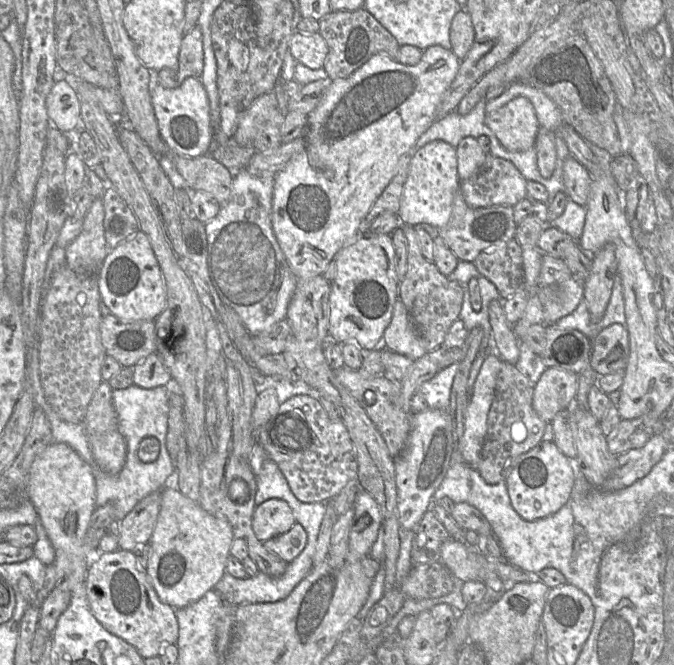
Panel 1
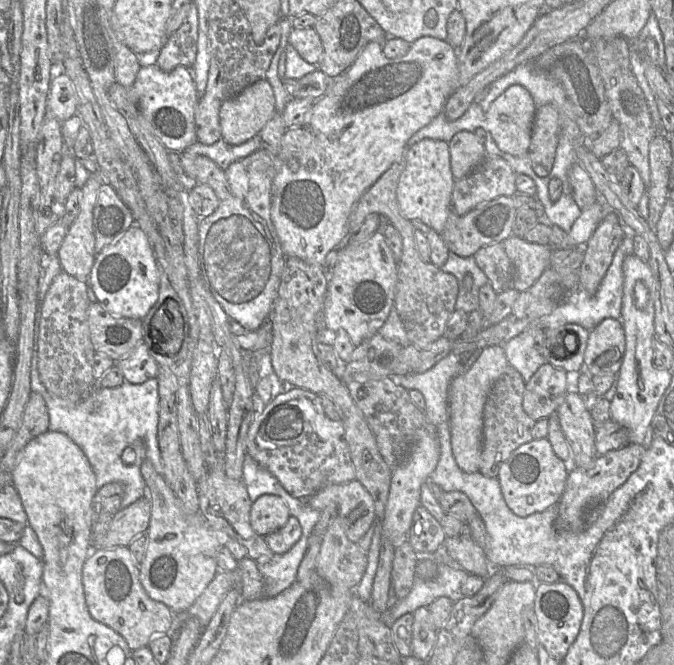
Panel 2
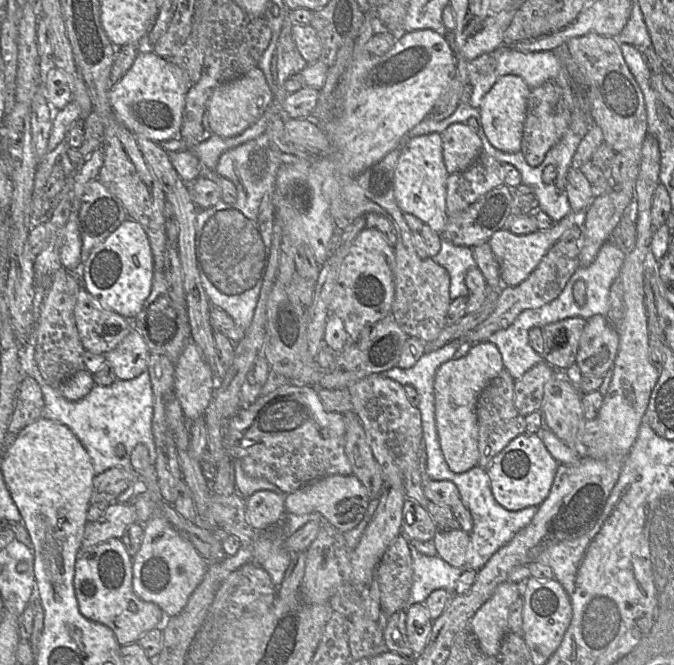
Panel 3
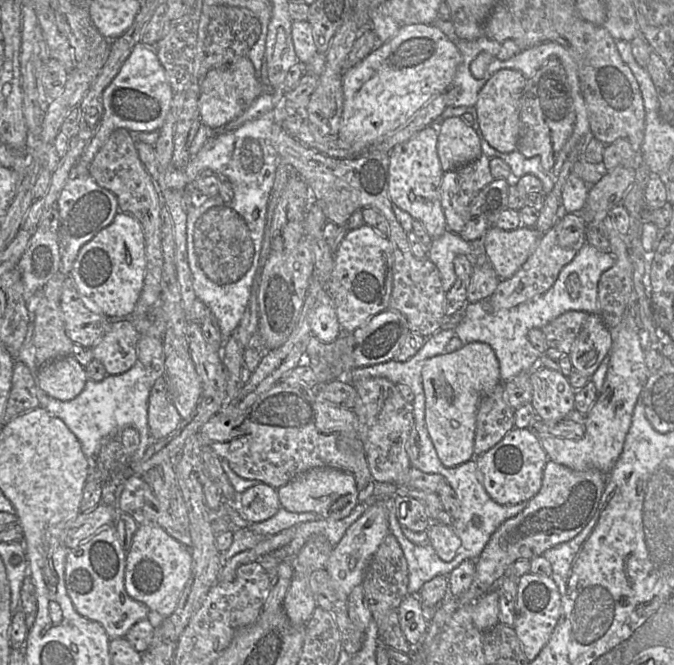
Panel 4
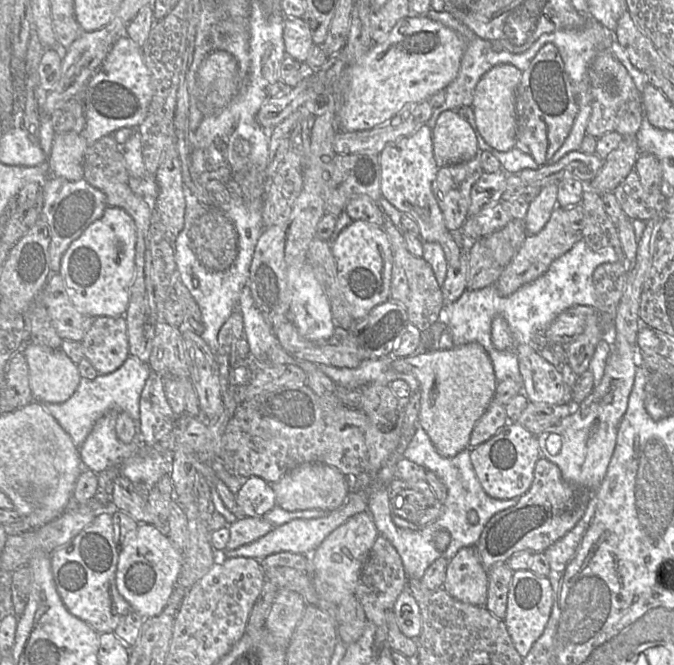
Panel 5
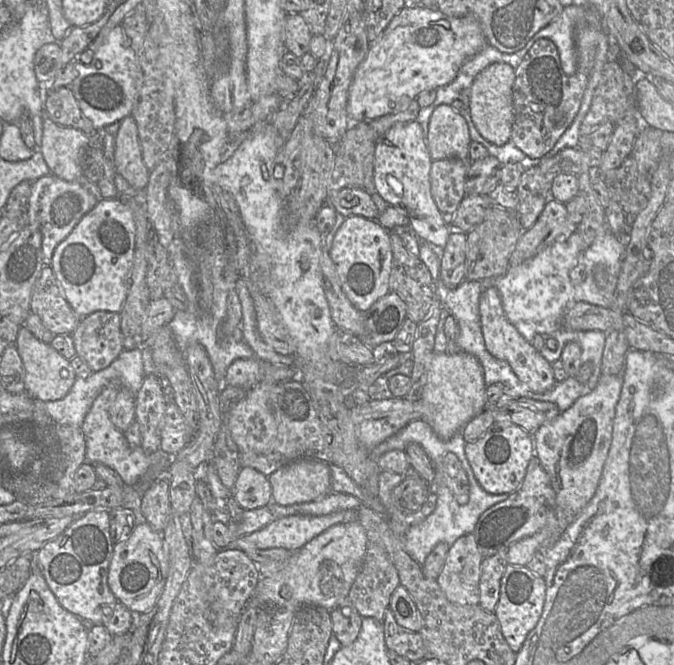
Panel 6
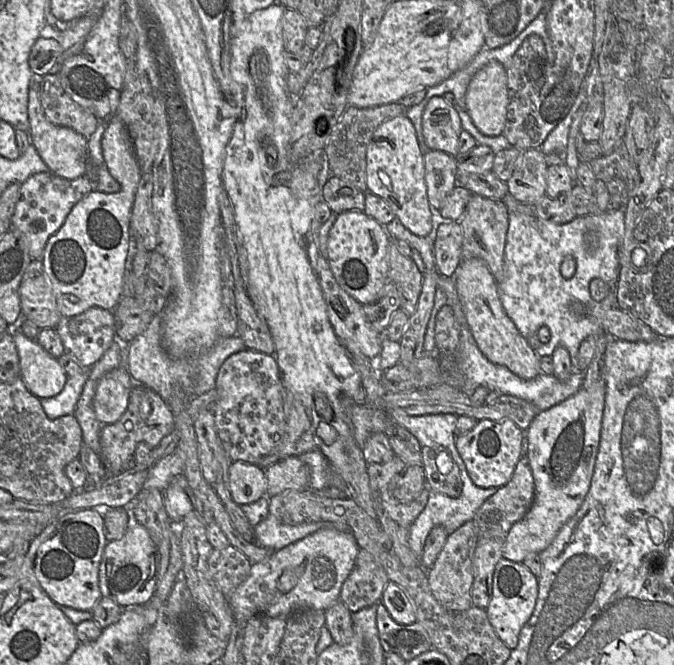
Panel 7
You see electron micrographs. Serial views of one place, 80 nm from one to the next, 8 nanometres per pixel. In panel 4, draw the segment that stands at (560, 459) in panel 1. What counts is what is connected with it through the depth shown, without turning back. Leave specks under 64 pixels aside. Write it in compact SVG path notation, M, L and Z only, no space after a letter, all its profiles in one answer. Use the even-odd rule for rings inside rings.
M513 428L501 441L480 456L475 456L477 469L482 475L483 486L498 504L527 503L541 489L543 471L549 457L540 443L539 436L530 428Z

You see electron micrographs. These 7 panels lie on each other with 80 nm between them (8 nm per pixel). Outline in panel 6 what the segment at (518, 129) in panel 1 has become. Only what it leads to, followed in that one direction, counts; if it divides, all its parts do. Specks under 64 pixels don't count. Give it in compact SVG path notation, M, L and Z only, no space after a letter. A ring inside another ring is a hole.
M494 63L475 78L470 93L470 114L472 121L484 139L502 146L510 141L514 121L513 85L515 69L506 63Z

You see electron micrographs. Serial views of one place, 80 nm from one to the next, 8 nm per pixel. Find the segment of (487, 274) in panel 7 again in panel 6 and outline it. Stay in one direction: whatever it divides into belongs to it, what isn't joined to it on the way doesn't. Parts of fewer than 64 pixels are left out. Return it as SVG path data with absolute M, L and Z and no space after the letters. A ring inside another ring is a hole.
M489 285L481 293L479 314L485 346L489 353L497 359L507 361L515 375L531 391L543 393L550 390L556 383L551 363L544 359L507 319L495 286Z

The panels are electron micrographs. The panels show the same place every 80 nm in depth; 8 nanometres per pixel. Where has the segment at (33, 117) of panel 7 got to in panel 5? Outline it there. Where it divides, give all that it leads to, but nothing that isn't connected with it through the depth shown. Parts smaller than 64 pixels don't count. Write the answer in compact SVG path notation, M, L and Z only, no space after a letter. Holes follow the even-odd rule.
M78 132L56 133L46 161L50 175L69 181L84 179L83 160L87 147L85 138Z

